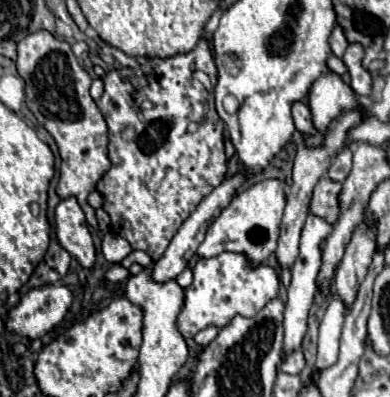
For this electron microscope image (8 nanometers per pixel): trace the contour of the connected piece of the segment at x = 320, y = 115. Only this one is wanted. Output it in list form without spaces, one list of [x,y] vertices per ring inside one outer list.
[[[325,73],[321,75],[311,91],[309,91],[309,107],[313,115],[313,125],[317,129],[315,135],[305,135],[305,143],[309,147],[317,147],[323,141],[323,133],[327,125],[343,111],[343,109],[353,109],[359,107],[361,103],[353,95],[351,87],[343,83],[343,79],[335,73]]]

